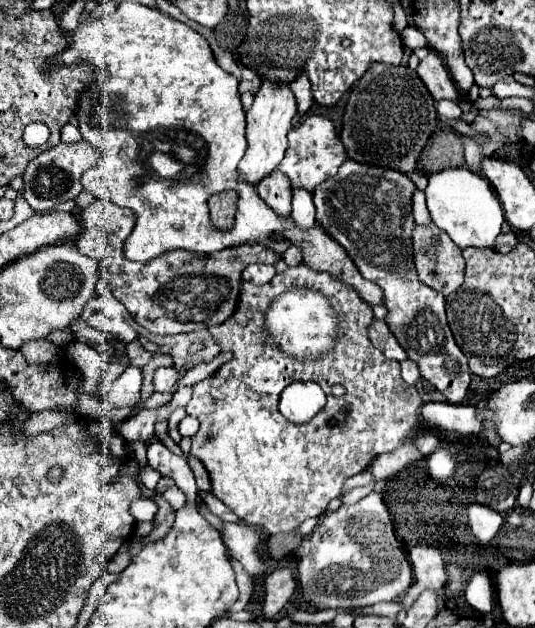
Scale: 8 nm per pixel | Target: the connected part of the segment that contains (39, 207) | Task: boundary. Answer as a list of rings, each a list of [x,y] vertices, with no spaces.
[[[87,141],[77,143],[59,143],[57,147],[39,153],[35,159],[29,161],[23,181],[25,181],[25,199],[35,211],[51,211],[55,205],[75,199],[77,193],[83,191],[81,187],[81,175],[89,167],[93,167],[101,159],[101,153],[91,147]]]

